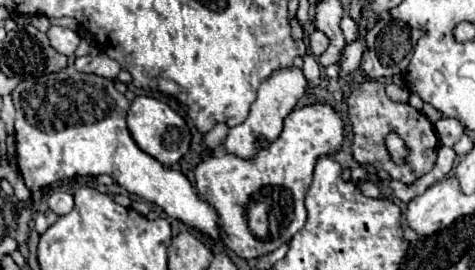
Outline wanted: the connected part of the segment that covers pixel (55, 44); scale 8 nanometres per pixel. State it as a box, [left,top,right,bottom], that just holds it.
[48,26,80,56]

